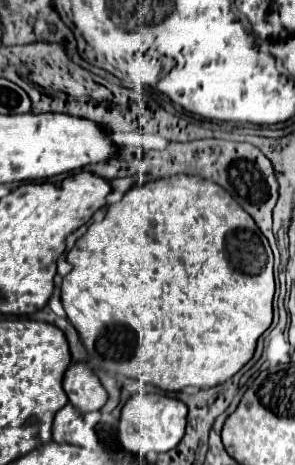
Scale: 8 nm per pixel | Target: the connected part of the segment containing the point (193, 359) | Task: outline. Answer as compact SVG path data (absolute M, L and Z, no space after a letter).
M176 174L168 178L160 178L142 186L130 188L124 198L112 204L106 210L102 222L92 222L82 238L76 240L74 248L68 250L66 260L70 262L72 270L62 280L60 300L66 310L68 320L78 330L82 344L90 356L90 364L100 366L106 372L122 374L130 378L138 378L144 384L158 386L162 390L182 390L186 386L196 388L210 388L220 382L232 378L254 354L258 336L270 326L272 322L272 296L275 292L274 274L272 274L272 250L268 240L260 234L260 228L250 218L250 214L220 186L200 176Z

